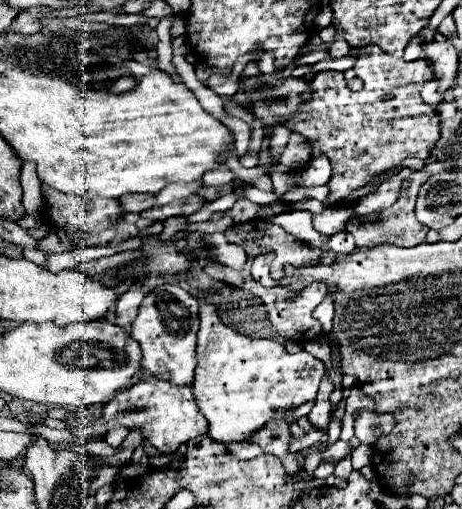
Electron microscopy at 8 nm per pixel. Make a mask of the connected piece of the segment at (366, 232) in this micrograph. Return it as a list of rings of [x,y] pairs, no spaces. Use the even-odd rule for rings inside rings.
[[[419,170],[419,172],[413,172],[411,176],[409,176],[409,186],[407,186],[407,190],[403,190],[401,192],[401,196],[399,196],[399,200],[391,206],[391,208],[385,208],[385,210],[379,210],[379,212],[371,212],[371,214],[365,214],[365,216],[357,216],[354,214],[347,220],[347,224],[345,224],[345,230],[349,230],[349,232],[353,235],[355,239],[355,244],[357,247],[373,247],[375,244],[370,242],[402,242],[403,237],[403,245],[406,247],[413,247],[417,244],[424,242],[425,236],[427,235],[428,228],[422,227],[420,231],[415,232],[413,237],[409,235],[405,235],[405,233],[410,231],[413,225],[416,226],[417,218],[415,217],[415,200],[417,200],[417,194],[419,194],[419,188],[429,180],[429,176],[431,174],[427,174],[427,172],[423,172],[423,170]]]

